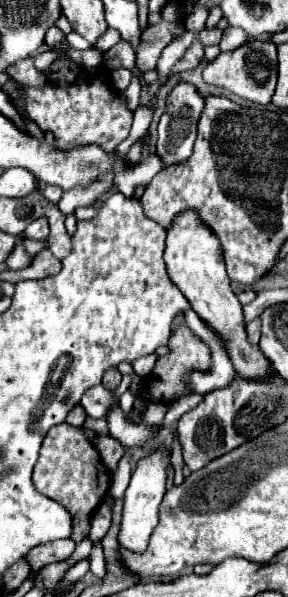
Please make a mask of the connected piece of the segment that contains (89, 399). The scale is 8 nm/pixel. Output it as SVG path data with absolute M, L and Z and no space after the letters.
M128 377L122 379L122 383L120 383L120 387L118 387L116 391L108 391L108 389L104 389L102 385L96 385L94 389L88 389L88 391L82 395L80 405L82 405L82 409L86 409L86 413L88 413L90 417L100 419L100 417L104 417L104 415L110 411L112 403L114 403L126 389L128 389Z

